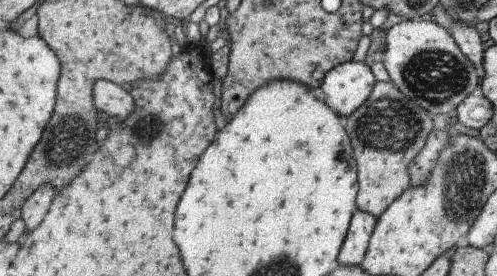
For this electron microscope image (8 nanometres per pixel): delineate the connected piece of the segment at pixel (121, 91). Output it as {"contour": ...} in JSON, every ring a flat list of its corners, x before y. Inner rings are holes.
{"contour":[[108,80,97,82,94,102,99,111,120,121,132,116,138,108,136,96,131,95,129,87]]}

